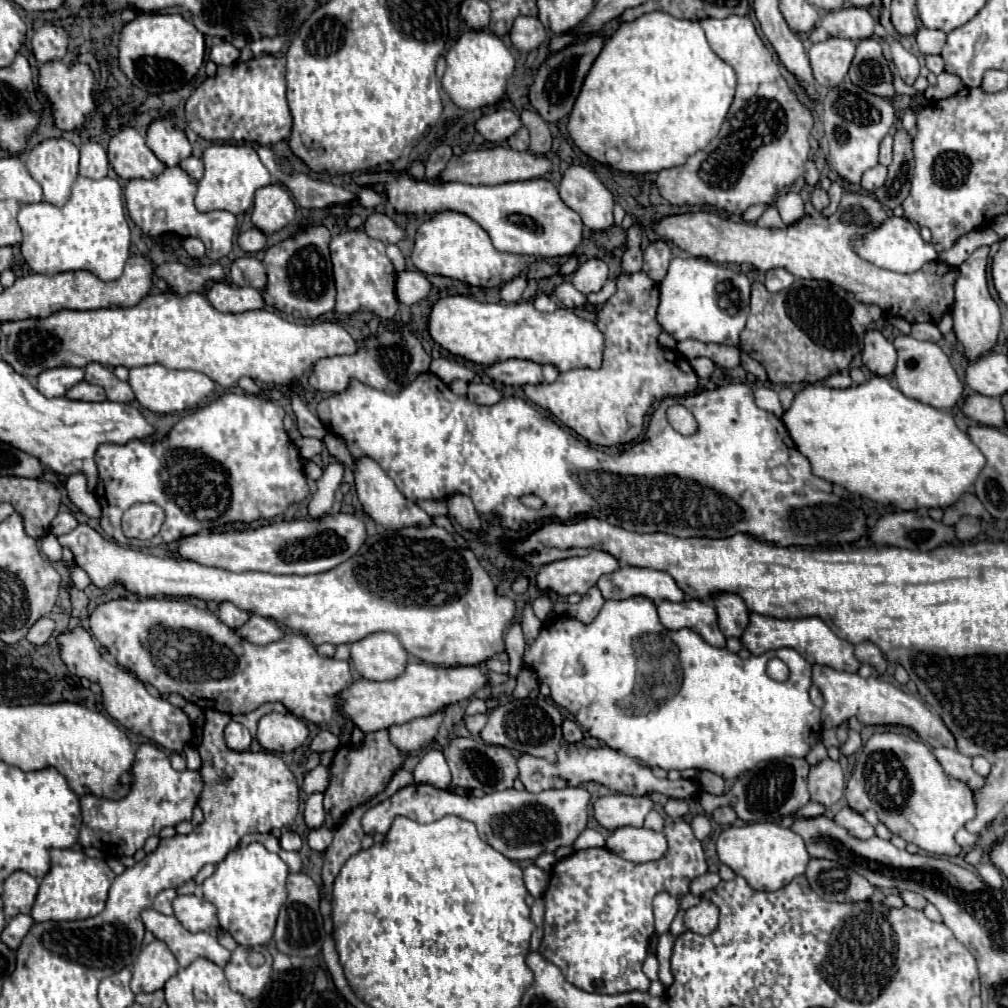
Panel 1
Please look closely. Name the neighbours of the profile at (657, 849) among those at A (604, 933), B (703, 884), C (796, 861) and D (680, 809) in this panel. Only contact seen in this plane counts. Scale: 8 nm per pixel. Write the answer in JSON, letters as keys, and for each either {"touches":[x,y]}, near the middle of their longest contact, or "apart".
{"A":{"touches":[641,862]},"B":"apart","C":"apart","D":"apart"}

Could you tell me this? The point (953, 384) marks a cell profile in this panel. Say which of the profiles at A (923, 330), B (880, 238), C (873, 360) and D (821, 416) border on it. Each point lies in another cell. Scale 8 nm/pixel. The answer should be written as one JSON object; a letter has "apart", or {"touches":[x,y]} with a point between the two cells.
{"A":{"touches":[923,340]},"B":"apart","C":{"touches":[896,355]},"D":{"touches":[920,401]}}

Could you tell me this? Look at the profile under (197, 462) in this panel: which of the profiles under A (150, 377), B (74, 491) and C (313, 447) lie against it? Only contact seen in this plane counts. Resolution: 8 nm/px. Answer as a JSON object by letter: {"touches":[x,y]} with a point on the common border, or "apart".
{"A":{"touches":[192,410]},"B":{"touches":[99,505]},"C":{"touches":[298,450]}}

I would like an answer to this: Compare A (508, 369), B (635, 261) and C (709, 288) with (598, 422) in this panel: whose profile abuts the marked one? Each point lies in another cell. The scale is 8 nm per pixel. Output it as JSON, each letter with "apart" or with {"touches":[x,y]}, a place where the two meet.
{"A":{"touches":[532,383]},"B":{"touches":[631,272]},"C":{"touches":[657,308]}}

